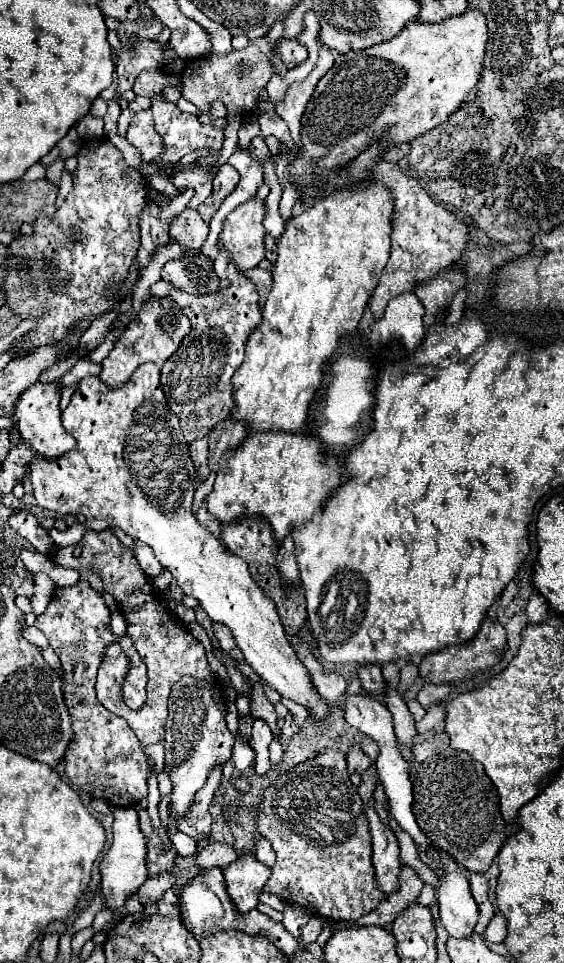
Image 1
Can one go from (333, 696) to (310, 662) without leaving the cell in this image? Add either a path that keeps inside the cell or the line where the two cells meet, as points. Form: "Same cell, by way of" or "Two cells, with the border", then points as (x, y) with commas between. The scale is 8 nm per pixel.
Same cell, by way of (327, 682)

